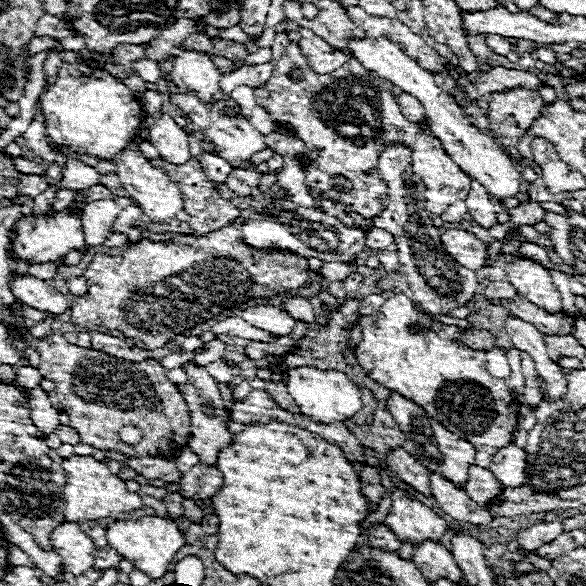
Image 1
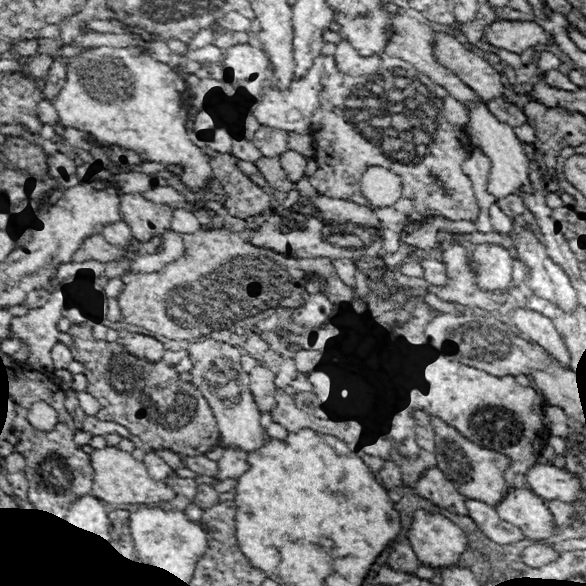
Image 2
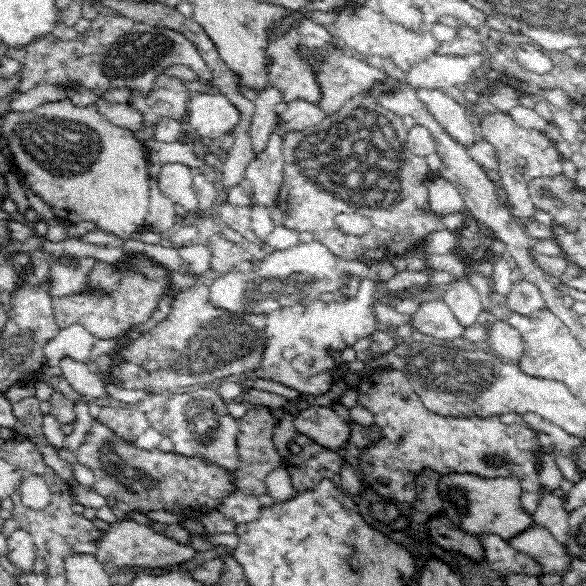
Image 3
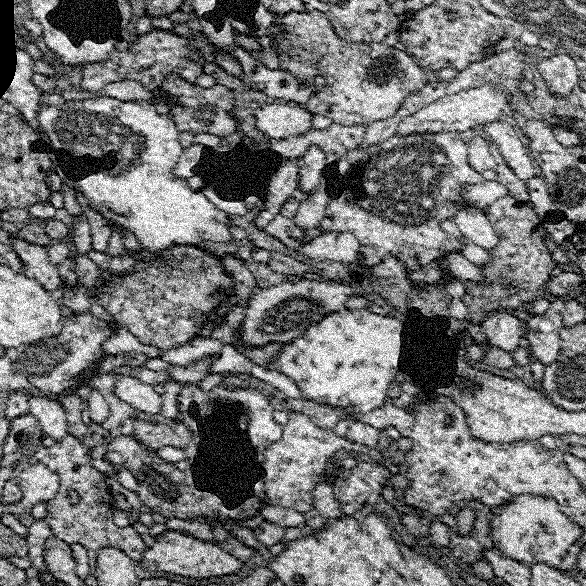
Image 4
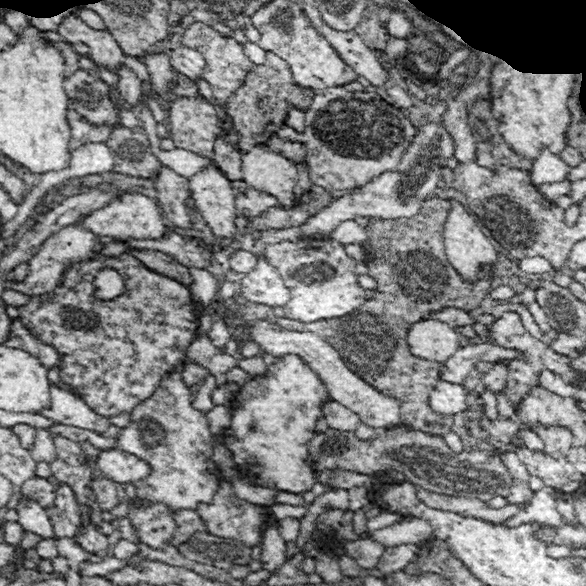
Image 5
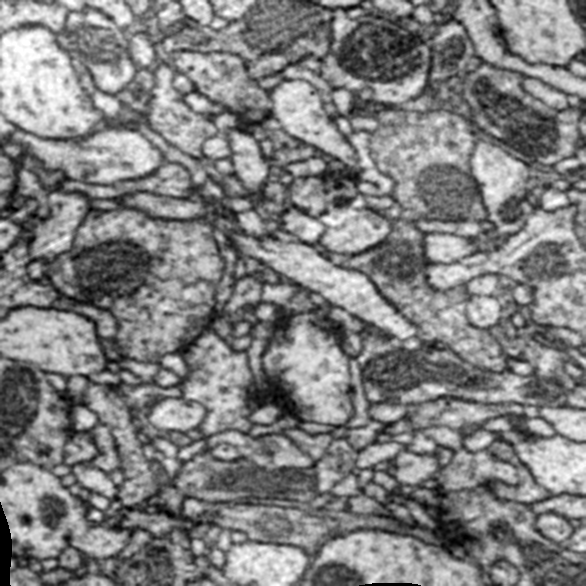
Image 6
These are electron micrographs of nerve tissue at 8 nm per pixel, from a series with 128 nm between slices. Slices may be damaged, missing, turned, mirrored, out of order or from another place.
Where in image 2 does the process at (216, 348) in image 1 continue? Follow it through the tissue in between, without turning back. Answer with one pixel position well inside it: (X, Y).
(255, 345)

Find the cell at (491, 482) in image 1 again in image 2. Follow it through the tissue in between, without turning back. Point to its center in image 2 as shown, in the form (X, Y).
(523, 508)

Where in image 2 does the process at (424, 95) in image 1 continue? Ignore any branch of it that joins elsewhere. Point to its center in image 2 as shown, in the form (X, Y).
(510, 168)

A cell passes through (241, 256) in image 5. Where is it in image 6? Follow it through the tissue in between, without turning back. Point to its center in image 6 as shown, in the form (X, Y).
(276, 191)

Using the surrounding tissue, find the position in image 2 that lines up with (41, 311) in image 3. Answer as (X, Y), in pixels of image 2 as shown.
(65, 240)

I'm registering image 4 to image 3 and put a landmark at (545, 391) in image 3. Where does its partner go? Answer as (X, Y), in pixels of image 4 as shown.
(585, 416)

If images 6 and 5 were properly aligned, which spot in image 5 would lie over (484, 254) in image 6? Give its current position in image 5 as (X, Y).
(453, 345)

